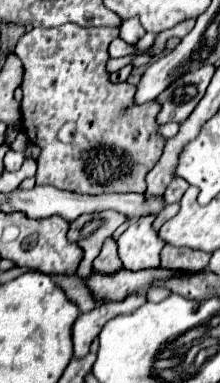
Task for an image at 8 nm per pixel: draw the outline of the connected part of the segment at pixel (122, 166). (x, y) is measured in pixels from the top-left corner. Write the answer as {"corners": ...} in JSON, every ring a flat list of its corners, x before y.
{"corners":[[62,24,58,28,32,28,26,34,22,34,22,38,16,44,16,54,20,56,22,64,24,64,24,78,22,78,22,92,24,98,20,102,20,112,22,112,22,120,20,126,24,130,24,134,40,148,40,156,38,156,38,172,36,172,36,184,50,184,54,188,60,190,68,190,68,192,76,192,76,194,104,194,104,192,144,192,146,190,146,174,154,168,154,164,160,160,162,150,166,146,166,138,158,132,158,100,152,102,144,102,142,106,134,106,134,90,136,86,128,84,128,82,110,82,110,72,106,70,106,62,110,58,108,54,108,44,118,38,118,28,86,28,86,26,74,26,74,24]]}

